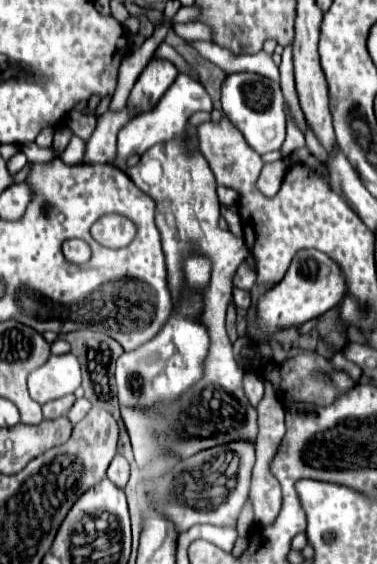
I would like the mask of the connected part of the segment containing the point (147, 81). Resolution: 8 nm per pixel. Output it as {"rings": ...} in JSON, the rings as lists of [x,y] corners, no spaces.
{"rings":[[[152,57],[140,73],[140,77],[130,93],[128,105],[136,105],[142,111],[150,111],[154,107],[154,103],[158,103],[160,97],[166,93],[166,89],[174,83],[176,75],[178,75],[178,71],[168,59]]]}

